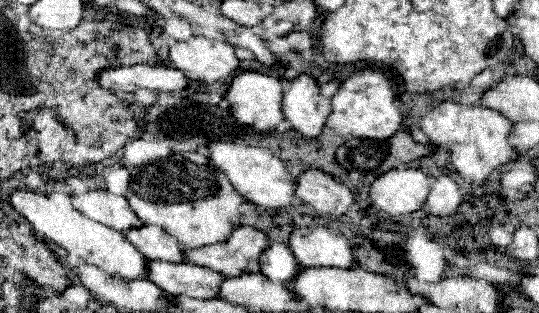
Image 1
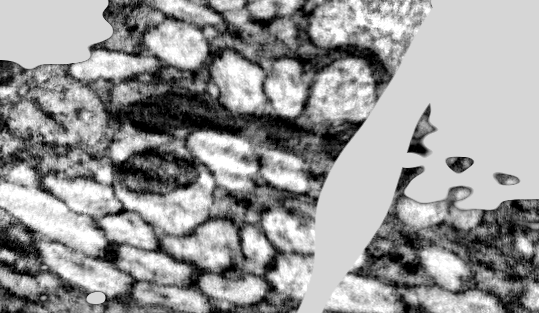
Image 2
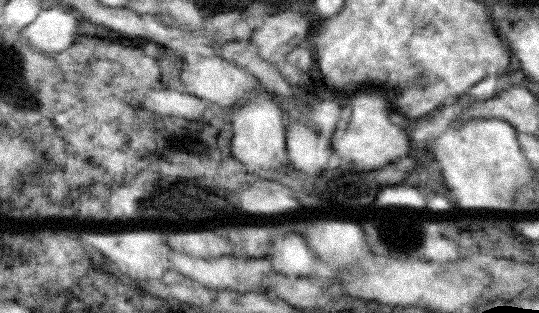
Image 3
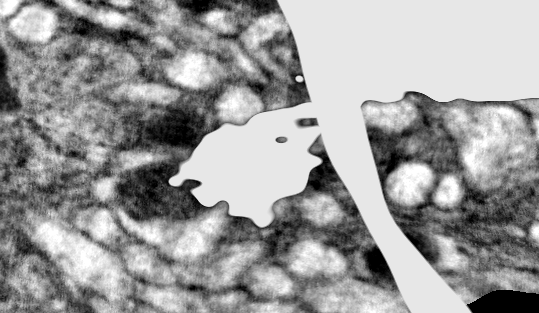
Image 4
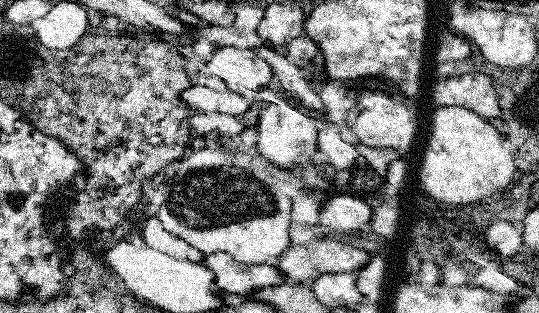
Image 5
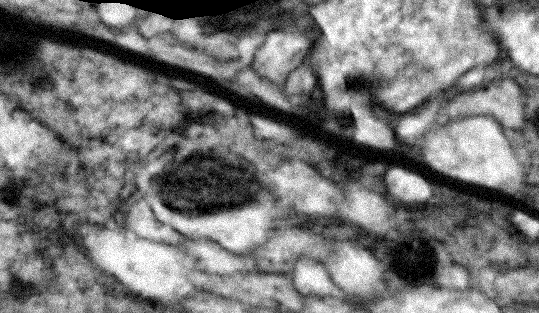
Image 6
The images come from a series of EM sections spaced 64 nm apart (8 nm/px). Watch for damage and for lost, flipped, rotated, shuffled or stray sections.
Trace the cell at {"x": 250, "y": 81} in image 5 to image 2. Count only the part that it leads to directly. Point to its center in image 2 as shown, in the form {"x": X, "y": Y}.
{"x": 176, "y": 43}

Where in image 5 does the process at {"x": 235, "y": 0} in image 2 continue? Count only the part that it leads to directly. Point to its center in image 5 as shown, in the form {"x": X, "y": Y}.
{"x": 222, "y": 14}

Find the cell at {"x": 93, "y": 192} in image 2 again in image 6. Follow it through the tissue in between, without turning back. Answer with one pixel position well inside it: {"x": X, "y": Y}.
{"x": 139, "y": 218}

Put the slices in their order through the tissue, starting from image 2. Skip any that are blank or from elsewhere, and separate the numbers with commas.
2, 1, 4, 3, 6, 5

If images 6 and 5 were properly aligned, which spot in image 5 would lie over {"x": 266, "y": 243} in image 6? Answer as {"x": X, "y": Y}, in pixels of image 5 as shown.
{"x": 279, "y": 253}

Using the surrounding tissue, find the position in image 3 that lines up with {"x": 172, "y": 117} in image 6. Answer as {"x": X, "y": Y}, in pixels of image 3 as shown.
{"x": 156, "y": 143}

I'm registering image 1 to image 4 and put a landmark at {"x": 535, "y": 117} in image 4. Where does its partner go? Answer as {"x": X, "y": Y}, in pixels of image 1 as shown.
{"x": 522, "y": 124}

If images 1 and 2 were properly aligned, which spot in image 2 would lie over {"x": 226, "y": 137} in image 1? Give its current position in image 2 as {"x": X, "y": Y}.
{"x": 214, "y": 131}

